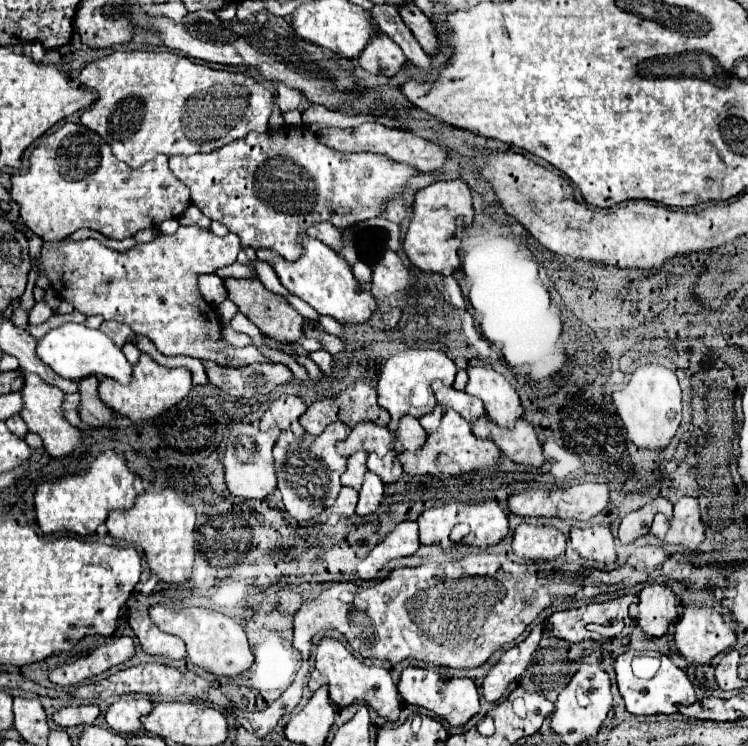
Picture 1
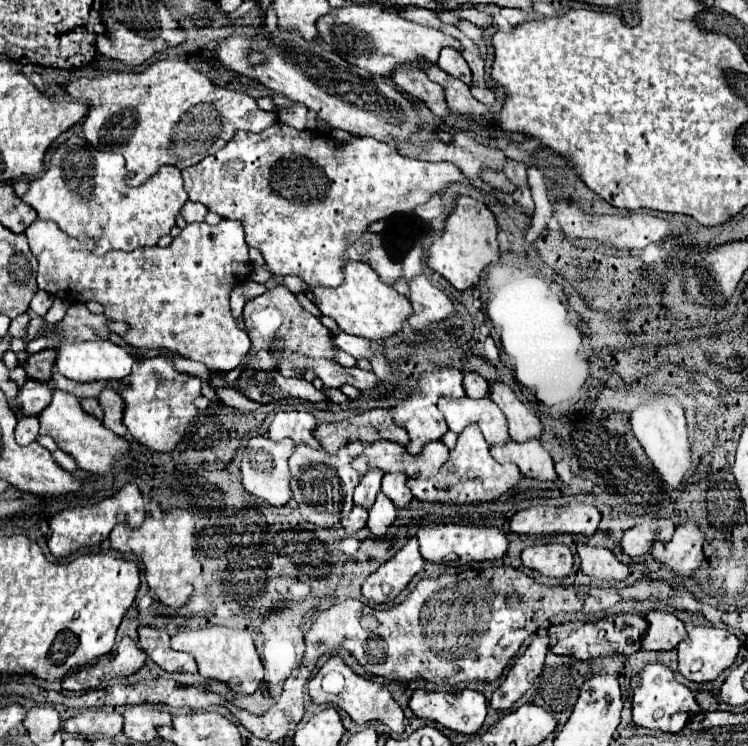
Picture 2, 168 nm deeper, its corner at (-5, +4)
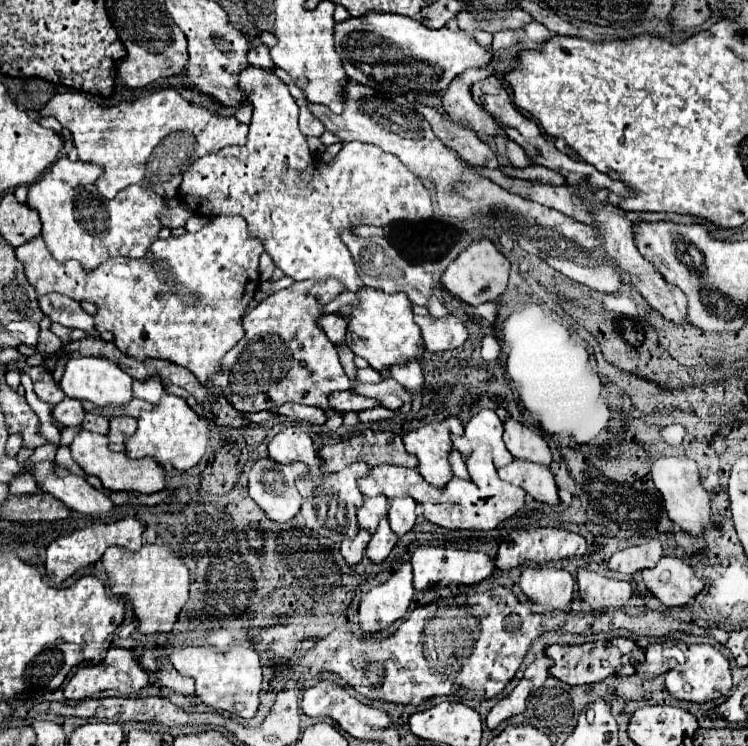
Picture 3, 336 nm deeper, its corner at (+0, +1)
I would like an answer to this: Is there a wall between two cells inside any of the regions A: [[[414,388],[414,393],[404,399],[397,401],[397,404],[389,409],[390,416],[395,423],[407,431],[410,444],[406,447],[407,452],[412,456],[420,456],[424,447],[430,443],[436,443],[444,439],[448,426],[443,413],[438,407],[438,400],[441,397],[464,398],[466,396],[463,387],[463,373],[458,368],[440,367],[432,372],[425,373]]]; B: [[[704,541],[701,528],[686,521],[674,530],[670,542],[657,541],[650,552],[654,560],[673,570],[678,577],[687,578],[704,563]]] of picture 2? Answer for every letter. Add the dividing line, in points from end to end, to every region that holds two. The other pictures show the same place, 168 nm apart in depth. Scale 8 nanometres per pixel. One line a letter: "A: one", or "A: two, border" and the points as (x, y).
A: one
B: one

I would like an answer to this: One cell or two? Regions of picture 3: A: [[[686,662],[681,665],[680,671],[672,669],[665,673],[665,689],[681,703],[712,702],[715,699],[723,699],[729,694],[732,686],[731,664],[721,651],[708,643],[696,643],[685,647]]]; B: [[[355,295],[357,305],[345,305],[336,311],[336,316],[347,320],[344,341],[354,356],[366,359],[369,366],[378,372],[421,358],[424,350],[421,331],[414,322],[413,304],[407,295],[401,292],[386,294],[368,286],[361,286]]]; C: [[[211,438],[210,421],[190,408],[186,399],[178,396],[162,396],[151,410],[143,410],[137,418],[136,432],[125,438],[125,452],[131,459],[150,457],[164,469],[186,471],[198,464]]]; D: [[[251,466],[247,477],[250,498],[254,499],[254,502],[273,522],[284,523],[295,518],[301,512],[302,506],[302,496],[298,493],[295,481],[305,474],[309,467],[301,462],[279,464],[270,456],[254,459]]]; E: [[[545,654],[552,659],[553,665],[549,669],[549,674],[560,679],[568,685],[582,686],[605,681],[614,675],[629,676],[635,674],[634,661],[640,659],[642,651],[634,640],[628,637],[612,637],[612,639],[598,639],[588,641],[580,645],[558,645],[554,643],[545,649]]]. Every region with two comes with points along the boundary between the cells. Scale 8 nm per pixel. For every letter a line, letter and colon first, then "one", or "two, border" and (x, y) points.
A: one
B: one
C: one
D: one
E: one

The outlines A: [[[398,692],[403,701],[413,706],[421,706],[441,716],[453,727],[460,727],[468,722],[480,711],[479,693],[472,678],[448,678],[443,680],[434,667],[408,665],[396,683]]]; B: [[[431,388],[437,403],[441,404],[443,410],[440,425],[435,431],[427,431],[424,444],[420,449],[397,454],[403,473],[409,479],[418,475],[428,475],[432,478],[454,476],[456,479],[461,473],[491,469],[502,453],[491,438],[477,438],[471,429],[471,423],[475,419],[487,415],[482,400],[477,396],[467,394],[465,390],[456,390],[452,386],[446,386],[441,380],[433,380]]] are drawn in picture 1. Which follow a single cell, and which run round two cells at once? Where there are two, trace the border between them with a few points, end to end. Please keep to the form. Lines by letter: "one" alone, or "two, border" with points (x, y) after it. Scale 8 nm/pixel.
A: one
B: two, border (443, 411), (446, 408), (451, 408), (470, 423)

